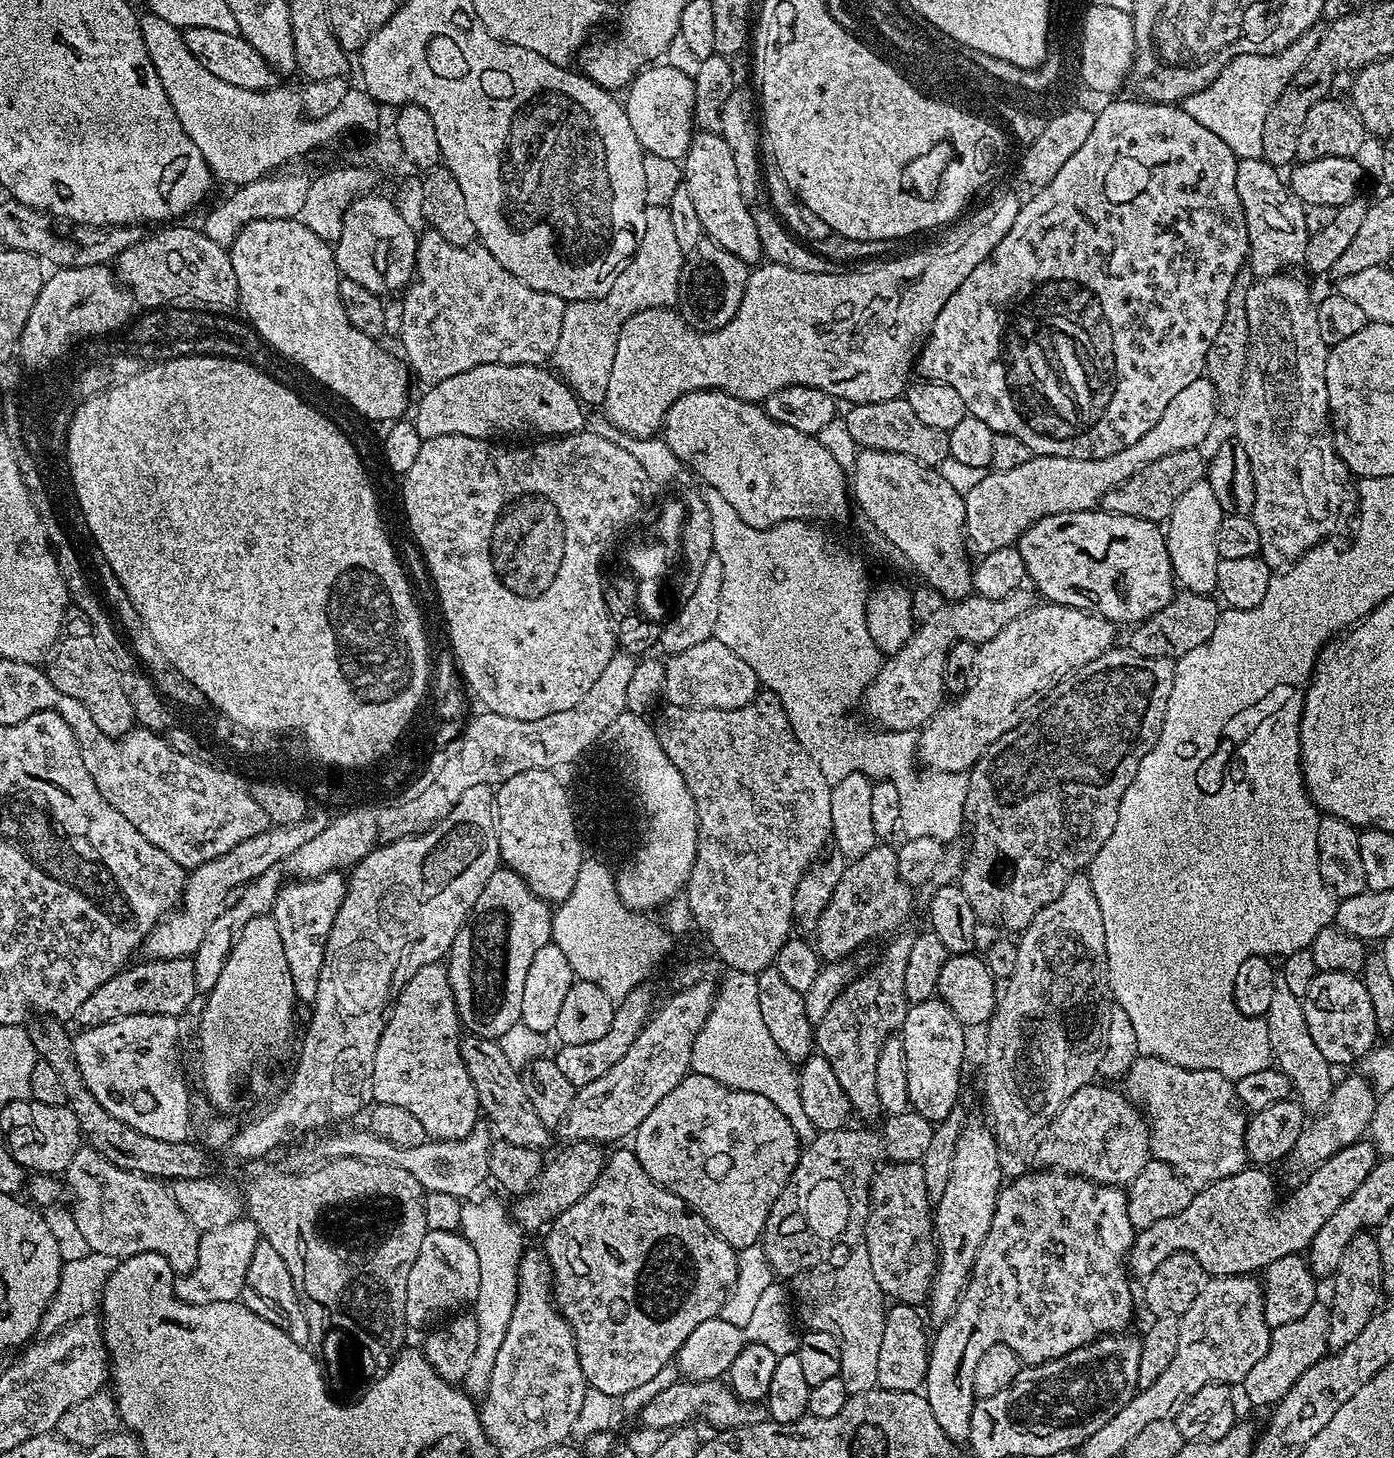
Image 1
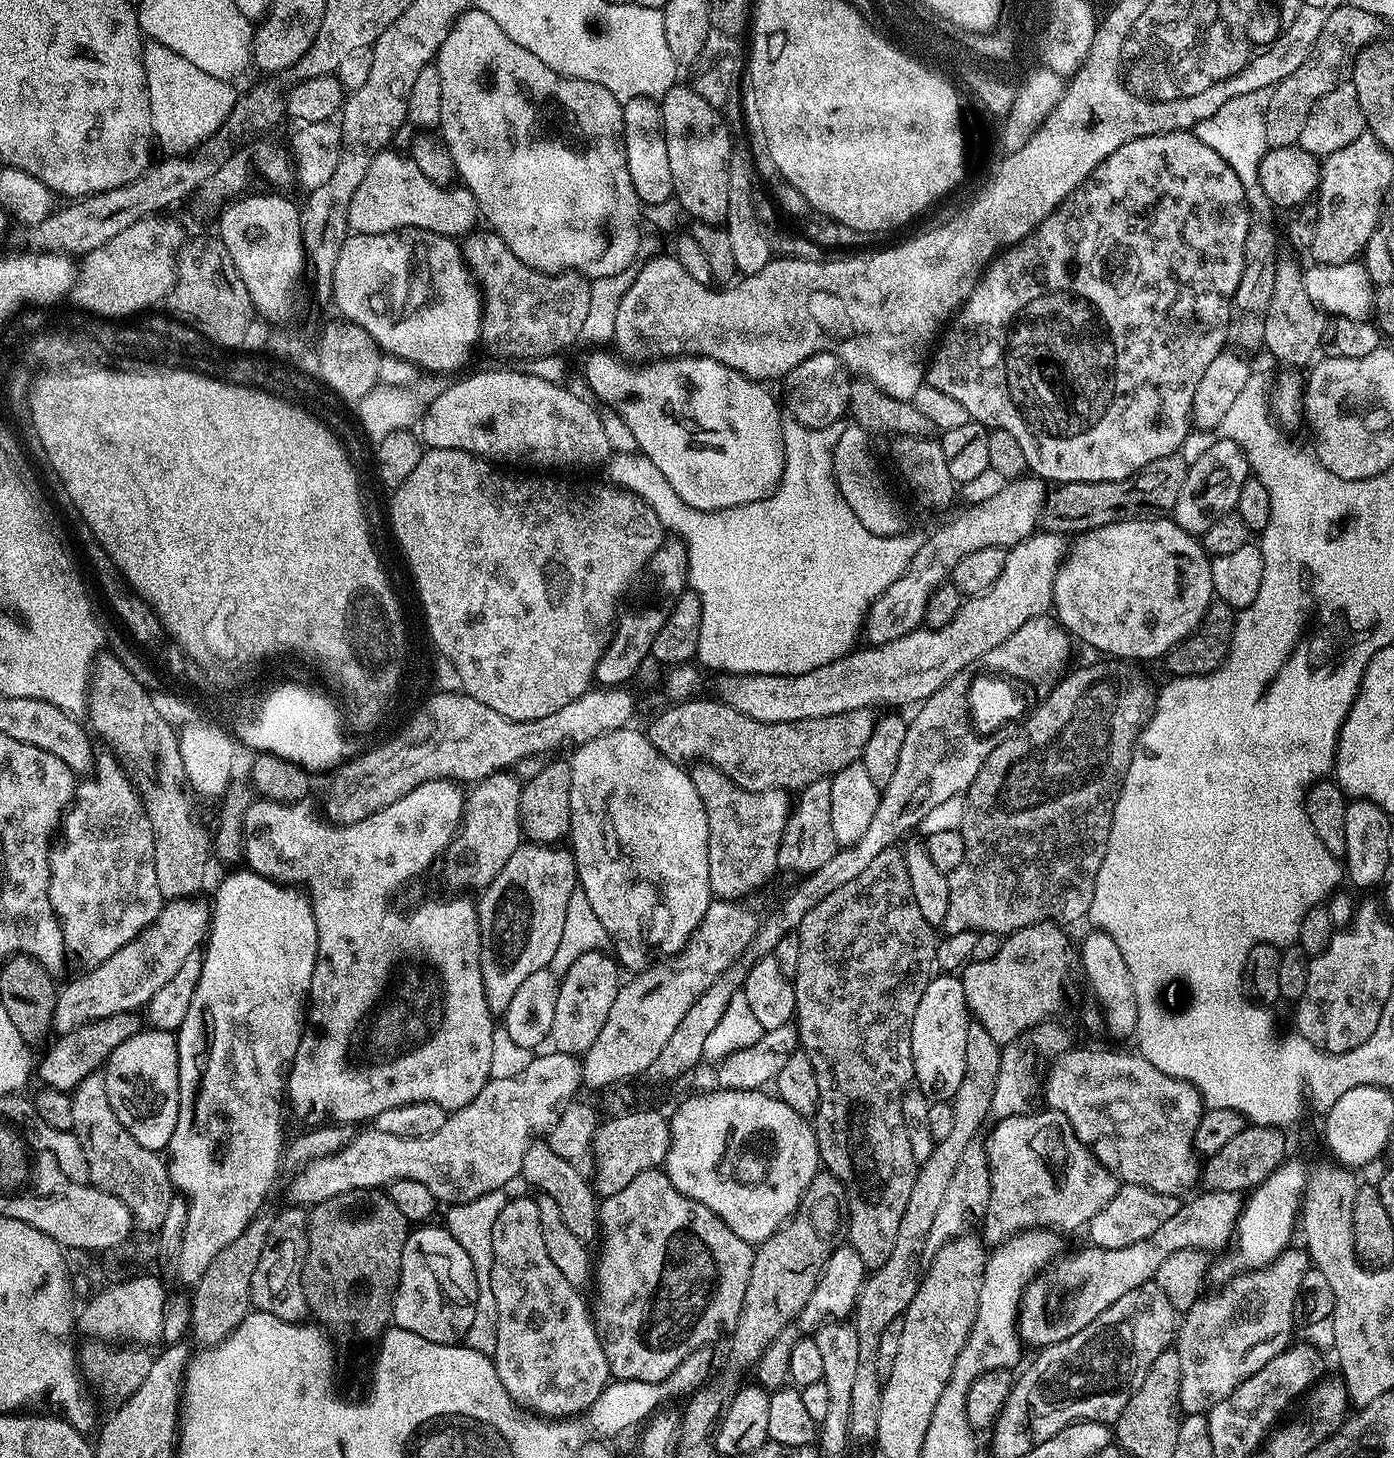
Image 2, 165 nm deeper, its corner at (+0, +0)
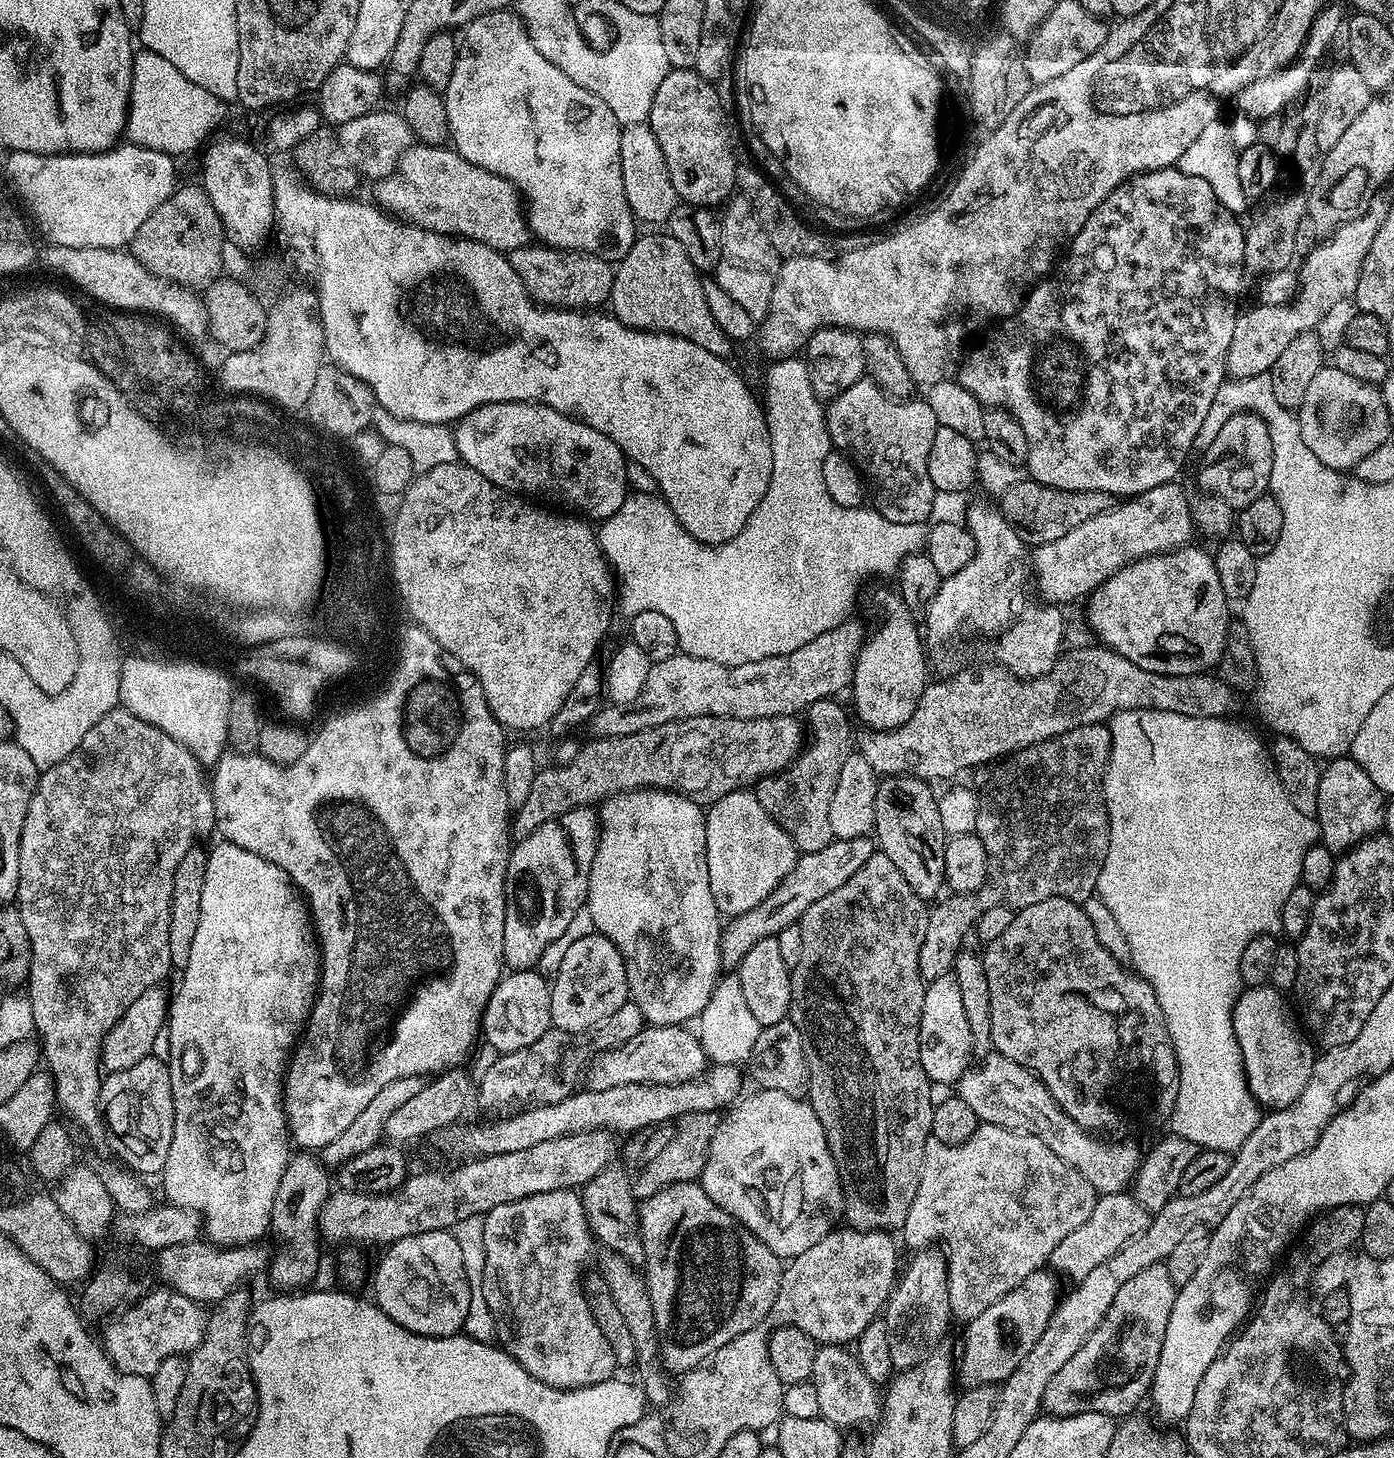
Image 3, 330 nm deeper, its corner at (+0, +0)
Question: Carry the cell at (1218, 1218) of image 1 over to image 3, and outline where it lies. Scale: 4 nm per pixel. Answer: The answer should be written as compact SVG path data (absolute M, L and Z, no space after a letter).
M1048 1270L1030 1274L1030 1278L1023 1280L1018 1287L998 1298L994 1306L982 1310L978 1318L967 1321L964 1349L954 1368L955 1379L959 1383L961 1380L965 1389L977 1388L983 1384L999 1385L1014 1371L1018 1362L1030 1354L1034 1342L1042 1338L1042 1330L1046 1330L1050 1318L1056 1312L1058 1295L1056 1296L1055 1278L1057 1279Z

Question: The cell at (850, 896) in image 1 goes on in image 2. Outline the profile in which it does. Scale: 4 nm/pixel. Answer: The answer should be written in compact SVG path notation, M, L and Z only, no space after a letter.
M893 846L882 850L870 861L870 866L858 874L846 886L838 886L832 894L824 898L802 918L798 929L800 937L800 953L798 954L798 970L794 977L796 985L796 1015L794 1023L799 1036L799 1047L810 1058L810 1066L814 1078L818 1082L818 1102L814 1127L816 1141L823 1167L831 1172L844 1190L843 1203L846 1205L846 1232L848 1228L847 1243L856 1251L858 1258L862 1258L865 1269L875 1270L883 1266L886 1258L894 1250L894 1238L898 1238L898 1222L902 1222L902 1210L906 1210L906 1201L910 1198L910 1190L914 1190L914 1178L918 1161L910 1150L910 1138L906 1138L906 1126L902 1122L902 1098L909 1091L916 1071L912 1057L912 1019L914 1010L918 1010L918 1002L922 1002L922 994L926 990L929 980L934 975L934 961L936 959L936 945L938 936L935 936L933 925L922 918L918 911L918 902L914 902L914 890L910 890L910 874L906 874L904 853L899 847Z

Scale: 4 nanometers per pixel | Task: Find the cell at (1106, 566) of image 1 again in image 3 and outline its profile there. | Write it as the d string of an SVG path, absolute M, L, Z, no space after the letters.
M1185 546L1163 556L1144 556L1120 568L1106 582L1102 582L1087 597L1088 624L1103 647L1130 658L1134 666L1150 670L1154 674L1178 674L1199 676L1208 674L1224 657L1224 646L1228 643L1230 601L1218 582L1215 559L1200 548Z

